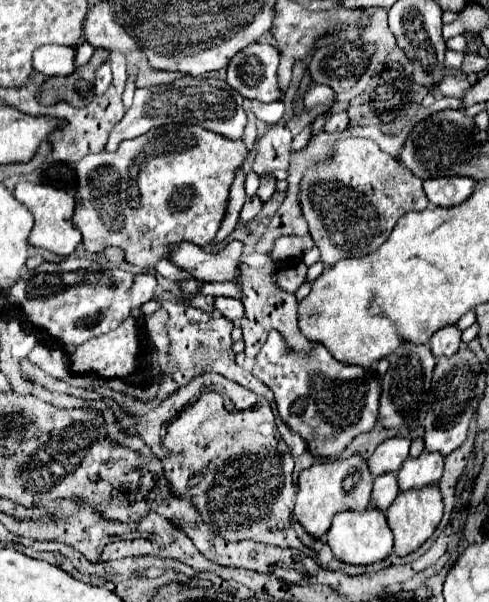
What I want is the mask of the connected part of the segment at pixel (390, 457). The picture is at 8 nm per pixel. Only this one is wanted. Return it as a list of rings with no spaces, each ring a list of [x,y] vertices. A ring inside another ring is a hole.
[[[399,437],[383,441],[367,461],[371,475],[377,477],[383,473],[397,473],[403,461],[409,457],[409,445],[411,445],[409,439]]]

